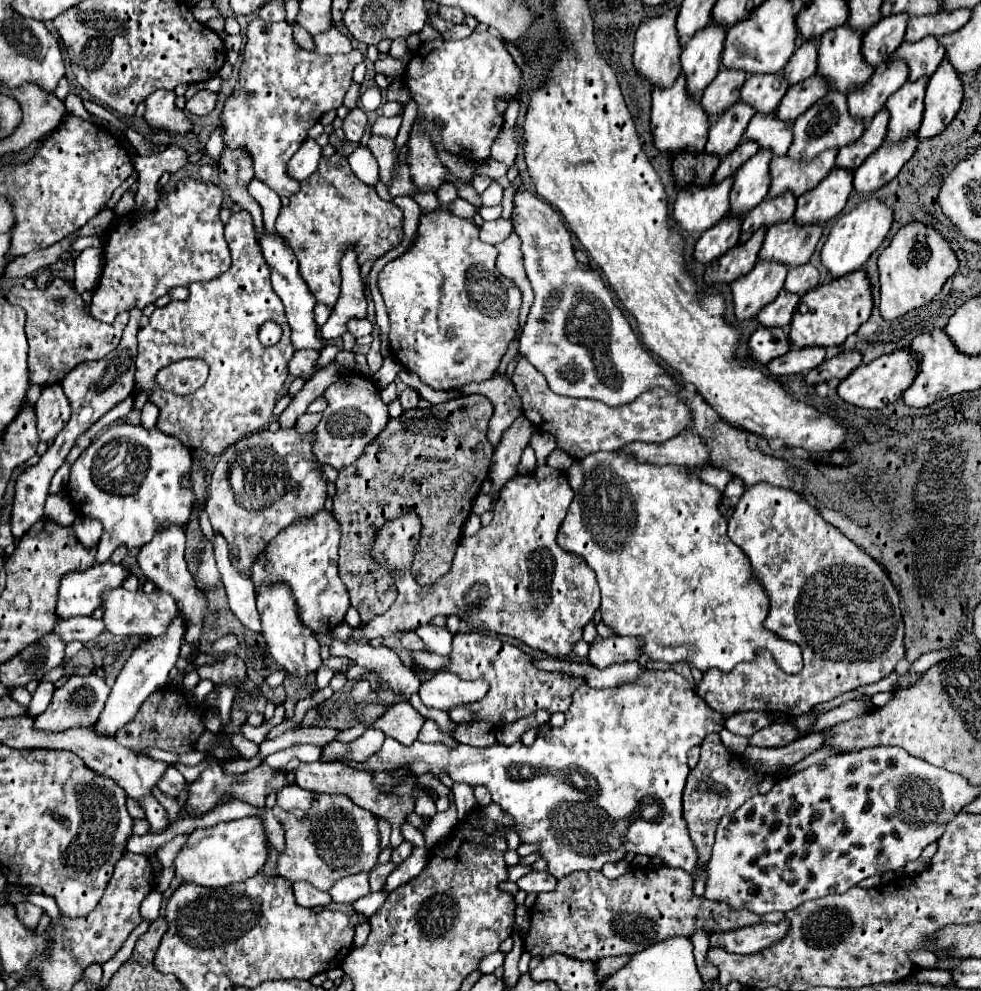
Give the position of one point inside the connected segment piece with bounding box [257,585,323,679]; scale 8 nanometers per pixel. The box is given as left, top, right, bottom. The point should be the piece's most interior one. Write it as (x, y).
(293, 646)

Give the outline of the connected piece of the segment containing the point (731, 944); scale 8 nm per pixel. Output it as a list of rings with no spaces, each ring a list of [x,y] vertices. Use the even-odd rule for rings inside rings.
[[[787,921],[777,925],[755,923],[733,931],[715,931],[709,935],[709,947],[723,947],[729,953],[757,953],[775,941],[781,941],[787,933]]]

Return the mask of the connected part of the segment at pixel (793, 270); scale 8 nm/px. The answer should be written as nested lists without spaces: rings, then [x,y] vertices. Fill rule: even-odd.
[[[805,263],[797,267],[789,267],[787,279],[785,279],[785,289],[791,293],[807,293],[819,285],[819,271],[815,265]]]

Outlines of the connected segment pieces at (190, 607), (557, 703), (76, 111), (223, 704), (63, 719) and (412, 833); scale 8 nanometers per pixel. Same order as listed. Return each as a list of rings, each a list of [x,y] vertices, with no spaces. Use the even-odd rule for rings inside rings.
[[[171,525],[171,527],[163,529],[161,533],[157,533],[151,543],[143,545],[143,549],[137,555],[137,563],[139,563],[141,571],[145,573],[145,577],[151,579],[161,591],[169,593],[177,601],[177,605],[183,609],[183,613],[187,613],[187,617],[191,617],[191,629],[187,629],[185,641],[189,645],[193,645],[191,659],[195,659],[199,655],[201,623],[203,623],[203,615],[207,613],[207,607],[205,607],[205,595],[195,587],[193,575],[187,569],[187,563],[185,563],[185,543],[187,543],[185,531],[179,525]]]
[[[457,633],[453,637],[453,651],[449,657],[451,663],[447,671],[453,671],[463,679],[485,679],[491,683],[491,693],[487,693],[479,705],[467,705],[467,709],[471,709],[477,719],[489,721],[495,727],[513,723],[537,709],[547,709],[549,713],[567,711],[571,705],[571,695],[577,689],[571,677],[563,673],[539,671],[535,669],[533,659],[515,645],[481,633]]]
[[[71,93],[71,95],[67,97],[67,101],[65,101],[65,107],[67,107],[67,113],[71,113],[71,115],[75,115],[75,117],[79,117],[79,119],[91,121],[89,111],[83,107],[83,101],[81,101],[77,95]]]
[[[222,684],[219,686],[219,698],[216,703],[216,707],[219,711],[222,726],[225,726],[231,720],[230,711],[237,694],[236,688]]]
[[[95,673],[73,675],[59,689],[55,689],[51,705],[47,707],[47,711],[43,715],[35,717],[35,729],[65,731],[65,729],[77,727],[77,725],[91,725],[99,719],[107,697],[109,697],[109,685],[101,677],[97,677]]]
[[[406,822],[401,827],[402,835],[405,841],[413,843],[415,846],[425,846],[425,840],[423,833],[413,827],[409,822]]]

